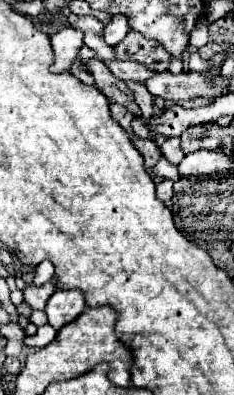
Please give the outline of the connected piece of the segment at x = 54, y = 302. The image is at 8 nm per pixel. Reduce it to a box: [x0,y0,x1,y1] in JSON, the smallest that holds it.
[45,289,85,331]

